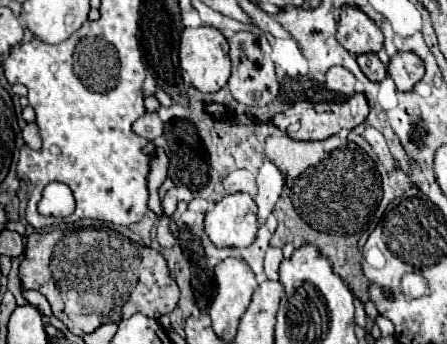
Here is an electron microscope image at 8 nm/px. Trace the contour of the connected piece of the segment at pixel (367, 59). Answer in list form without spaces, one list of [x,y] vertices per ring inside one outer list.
[[[362,53],[356,57],[356,61],[370,81],[382,81],[386,77],[386,65],[378,59],[376,53]]]

